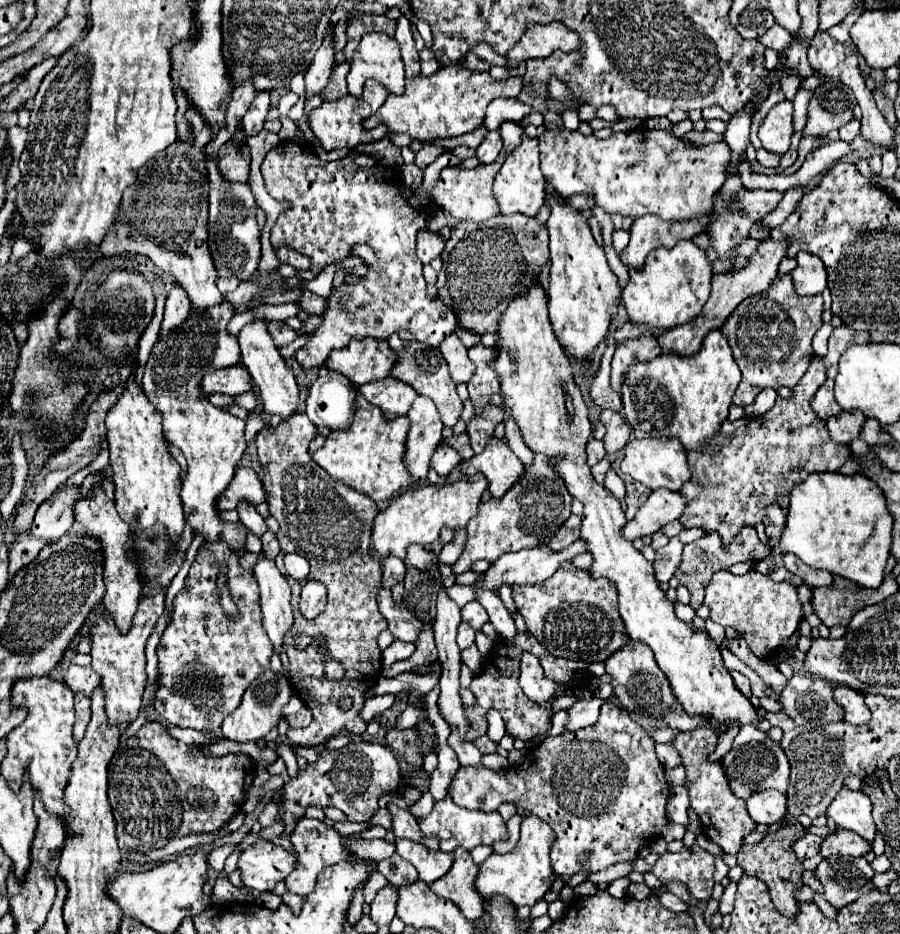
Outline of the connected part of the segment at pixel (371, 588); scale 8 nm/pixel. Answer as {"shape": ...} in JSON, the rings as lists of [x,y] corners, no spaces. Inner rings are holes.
{"shape":[[[295,413],[291,419],[283,421],[281,425],[265,427],[255,435],[255,445],[259,451],[261,465],[265,469],[263,485],[267,491],[267,503],[271,515],[279,521],[281,529],[277,539],[281,543],[281,551],[297,551],[301,553],[309,565],[311,573],[307,579],[317,579],[327,587],[327,605],[325,611],[307,621],[299,613],[299,595],[301,587],[307,579],[297,581],[287,575],[287,581],[293,591],[293,613],[295,623],[291,637],[297,635],[313,637],[325,635],[329,655],[345,667],[345,677],[341,681],[327,681],[323,675],[323,661],[317,653],[317,647],[311,643],[307,649],[297,649],[295,645],[289,647],[289,639],[285,641],[287,657],[289,657],[289,671],[291,681],[295,685],[297,695],[313,713],[313,723],[307,729],[289,731],[287,737],[293,745],[307,745],[315,747],[325,743],[329,737],[349,731],[355,735],[365,733],[367,725],[359,719],[359,709],[365,701],[365,691],[375,685],[381,673],[381,649],[377,645],[377,635],[387,629],[387,621],[379,613],[379,603],[375,597],[375,589],[381,589],[381,563],[371,557],[369,537],[373,519],[381,513],[377,503],[371,501],[367,495],[347,489],[343,483],[335,483],[309,455],[309,441],[317,437],[317,427],[309,421],[305,413]],[[343,697],[353,699],[351,709],[341,709],[339,701]]]}

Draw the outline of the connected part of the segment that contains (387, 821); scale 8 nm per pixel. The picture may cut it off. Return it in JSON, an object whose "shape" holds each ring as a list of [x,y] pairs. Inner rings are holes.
{"shape":[[[380,808],[379,811],[375,814],[370,820],[370,827],[381,826],[386,830],[392,828],[391,823],[391,814],[387,808]]]}

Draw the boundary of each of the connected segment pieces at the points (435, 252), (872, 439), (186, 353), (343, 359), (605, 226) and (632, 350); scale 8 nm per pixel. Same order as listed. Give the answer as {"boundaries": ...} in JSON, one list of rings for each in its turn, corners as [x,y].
{"boundaries":[[[[419,231],[417,235],[417,257],[423,263],[429,263],[431,259],[439,257],[445,249],[445,239],[441,239],[439,235],[433,235],[431,231]]],[[[867,419],[865,425],[863,425],[863,431],[861,431],[861,439],[869,445],[869,447],[875,447],[881,443],[881,423],[875,421],[875,419]]],[[[227,301],[207,311],[193,311],[191,317],[179,329],[175,329],[165,343],[155,343],[145,365],[143,391],[163,417],[165,439],[179,447],[187,459],[187,475],[183,479],[179,497],[183,501],[185,519],[191,525],[193,535],[201,535],[203,545],[215,541],[229,543],[231,553],[241,559],[245,555],[243,547],[247,541],[247,527],[241,521],[225,523],[215,505],[219,495],[229,487],[239,467],[239,459],[247,447],[243,439],[245,421],[209,405],[205,397],[199,397],[199,383],[209,367],[231,367],[241,357],[237,339],[227,335],[227,321],[231,315],[233,309]]],[[[365,337],[363,341],[349,341],[343,349],[333,349],[325,361],[325,367],[345,375],[355,385],[363,385],[387,377],[395,361],[397,355],[389,349],[387,341]]],[[[595,206],[592,209],[593,215],[598,219],[598,222],[600,223],[601,227],[601,233],[604,237],[604,245],[611,245],[613,243],[612,241],[612,233],[614,230],[610,214],[605,212],[604,209],[601,207]]],[[[637,337],[627,339],[617,345],[611,361],[611,387],[621,395],[627,369],[637,361],[651,361],[659,355],[659,345],[655,337]]]]}

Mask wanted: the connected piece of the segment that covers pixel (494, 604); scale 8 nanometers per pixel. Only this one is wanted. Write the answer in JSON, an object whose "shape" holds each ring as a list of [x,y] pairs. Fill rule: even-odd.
{"shape":[[[479,589],[477,591],[477,601],[485,607],[485,611],[489,615],[489,621],[495,625],[497,633],[505,641],[513,641],[515,639],[515,633],[517,633],[517,627],[515,627],[513,617],[505,609],[503,601],[499,599],[499,595],[493,593],[493,591],[487,591],[487,589]]]}

